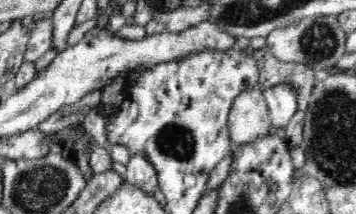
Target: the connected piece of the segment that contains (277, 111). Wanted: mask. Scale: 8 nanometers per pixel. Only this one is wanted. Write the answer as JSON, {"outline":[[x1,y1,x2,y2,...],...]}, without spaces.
{"outline":[[284,83,263,91,267,108,274,127,285,127,298,109,299,95,290,85]]}

